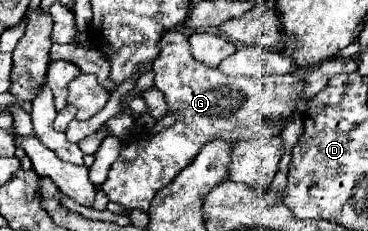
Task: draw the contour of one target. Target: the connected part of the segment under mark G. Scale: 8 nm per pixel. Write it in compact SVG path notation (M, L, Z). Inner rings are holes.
M168 31L160 39L160 55L154 61L154 87L158 87L168 103L168 111L178 111L180 121L154 135L138 159L126 163L118 159L102 183L102 191L110 201L126 209L148 213L152 197L170 185L174 177L194 161L198 149L212 141L218 133L234 143L240 139L270 139L282 133L284 125L294 115L294 105L302 99L302 81L296 75L284 77L226 77L216 67L206 67L190 55L188 37ZM270 97L270 101L266 101Z

